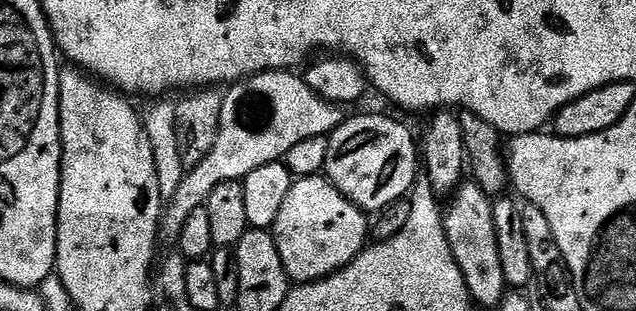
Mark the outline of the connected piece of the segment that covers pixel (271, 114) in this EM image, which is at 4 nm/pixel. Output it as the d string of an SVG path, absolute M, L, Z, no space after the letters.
M291 70L287 71L263 71L257 75L251 75L249 79L242 79L238 83L233 83L223 92L222 109L220 117L220 131L217 133L217 140L214 141L214 147L210 149L205 159L196 168L190 168L184 172L184 180L182 185L178 185L178 189L174 193L174 197L163 208L160 216L160 233L159 238L172 239L172 241L179 240L182 233L182 225L186 225L186 221L190 221L190 213L201 210L207 204L210 193L214 193L214 189L218 189L220 183L226 181L234 181L235 179L243 181L250 173L254 173L254 169L262 169L262 165L270 165L271 163L279 163L290 153L290 149L294 149L294 145L298 145L298 141L310 141L310 137L329 136L340 123L343 123L346 118L345 108L343 106L326 101L322 97L318 97L318 93L314 93L314 89L310 89L310 85L306 85L306 81L299 74L293 73Z

